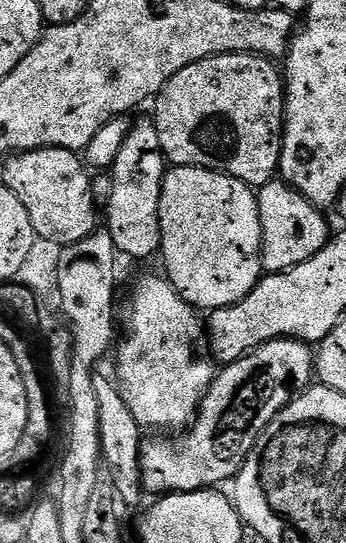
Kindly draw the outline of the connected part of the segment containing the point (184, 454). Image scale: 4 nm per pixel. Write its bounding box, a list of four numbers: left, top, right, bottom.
[141,340,315,494]

